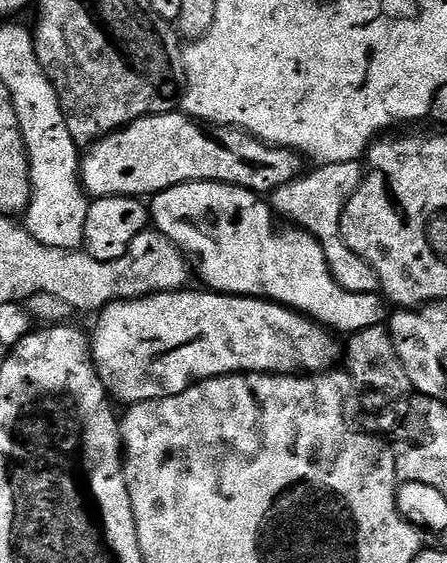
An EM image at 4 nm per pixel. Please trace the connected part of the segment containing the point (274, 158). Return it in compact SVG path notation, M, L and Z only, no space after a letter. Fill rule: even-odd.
M180 110L137 119L88 144L86 151L79 159L79 174L84 194L93 199L104 199L106 195L152 197L180 183L226 183L271 193L303 171L302 156L296 151L272 147L236 127L210 129Z

